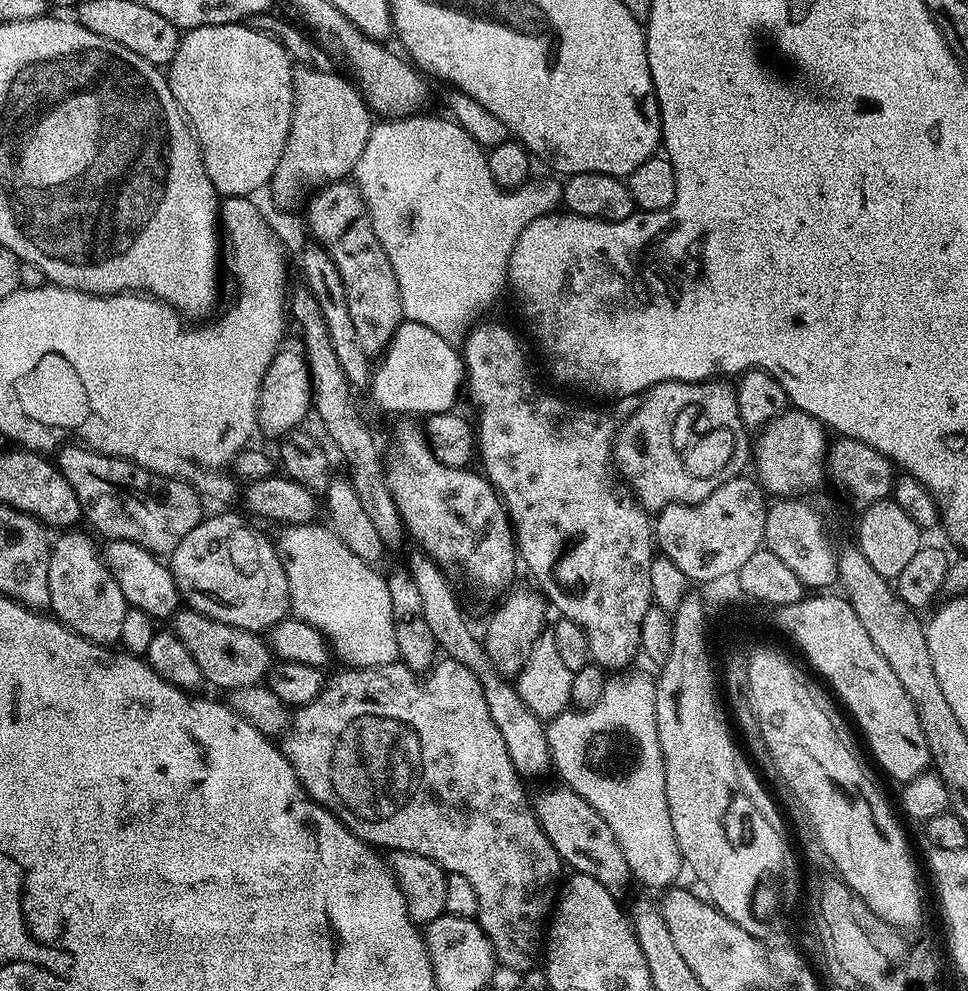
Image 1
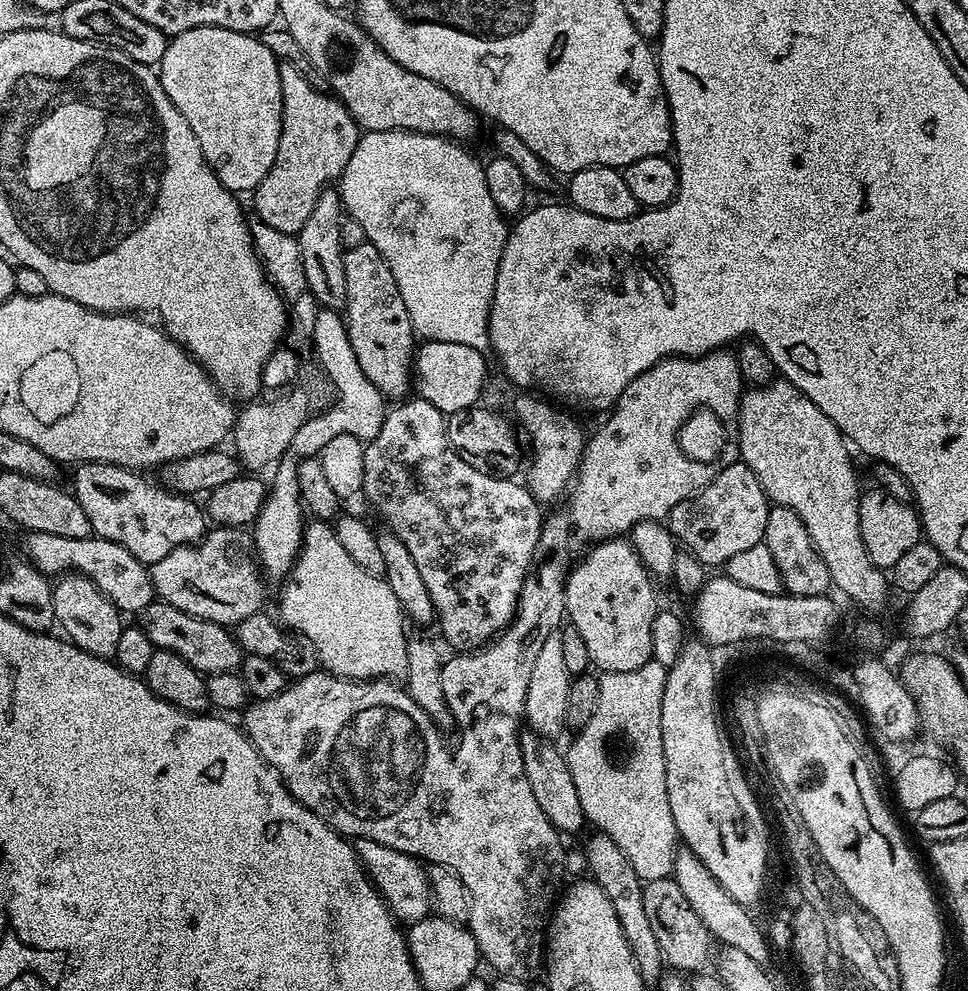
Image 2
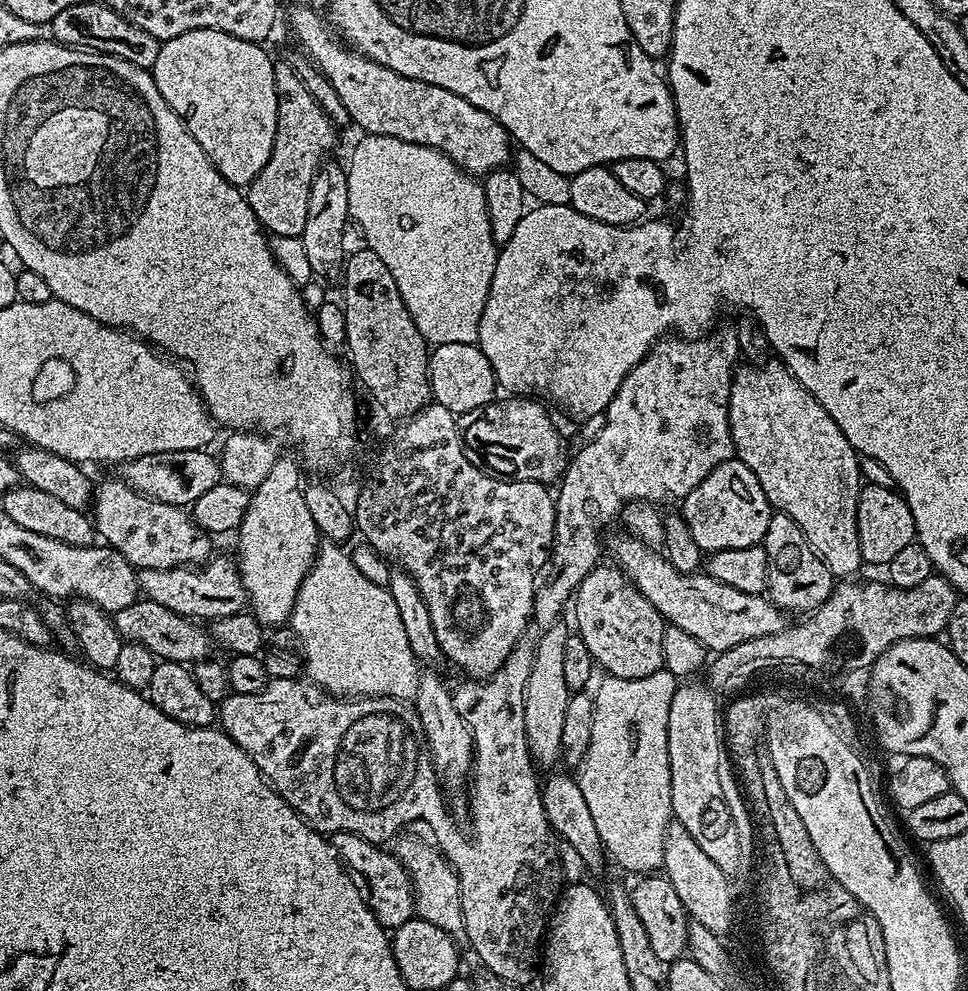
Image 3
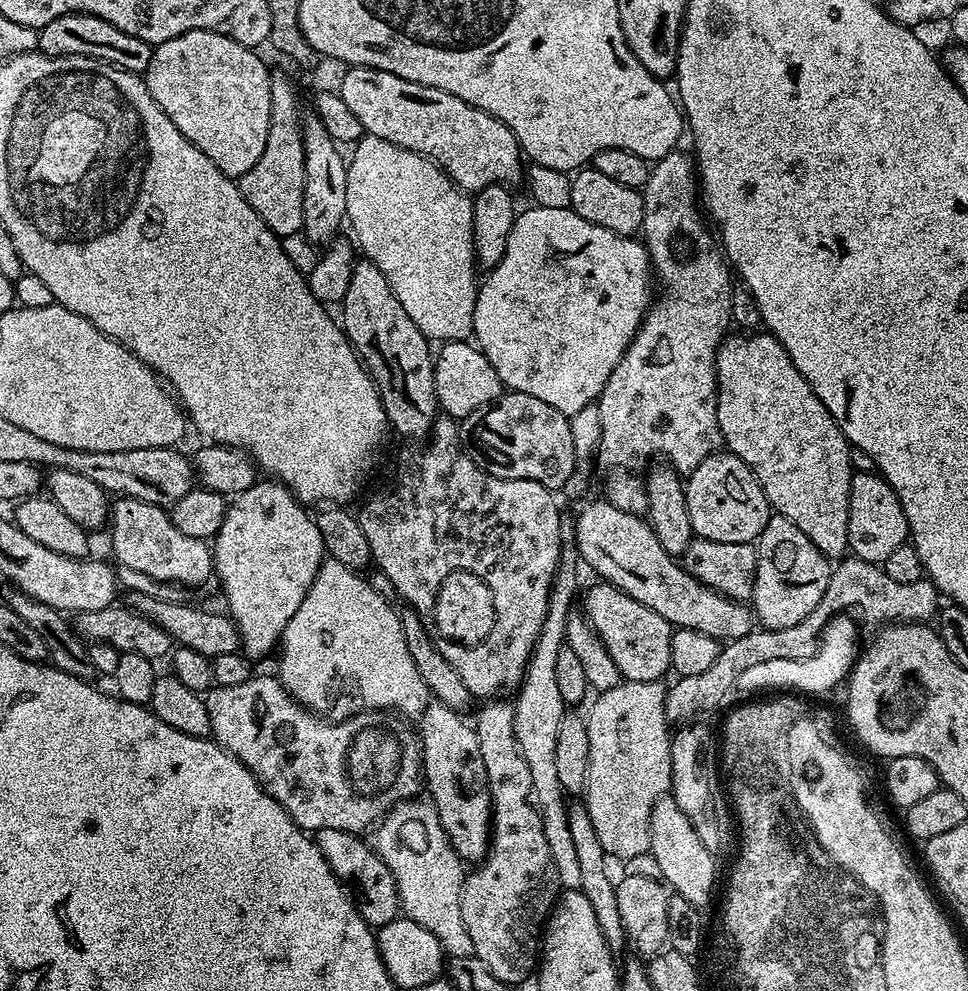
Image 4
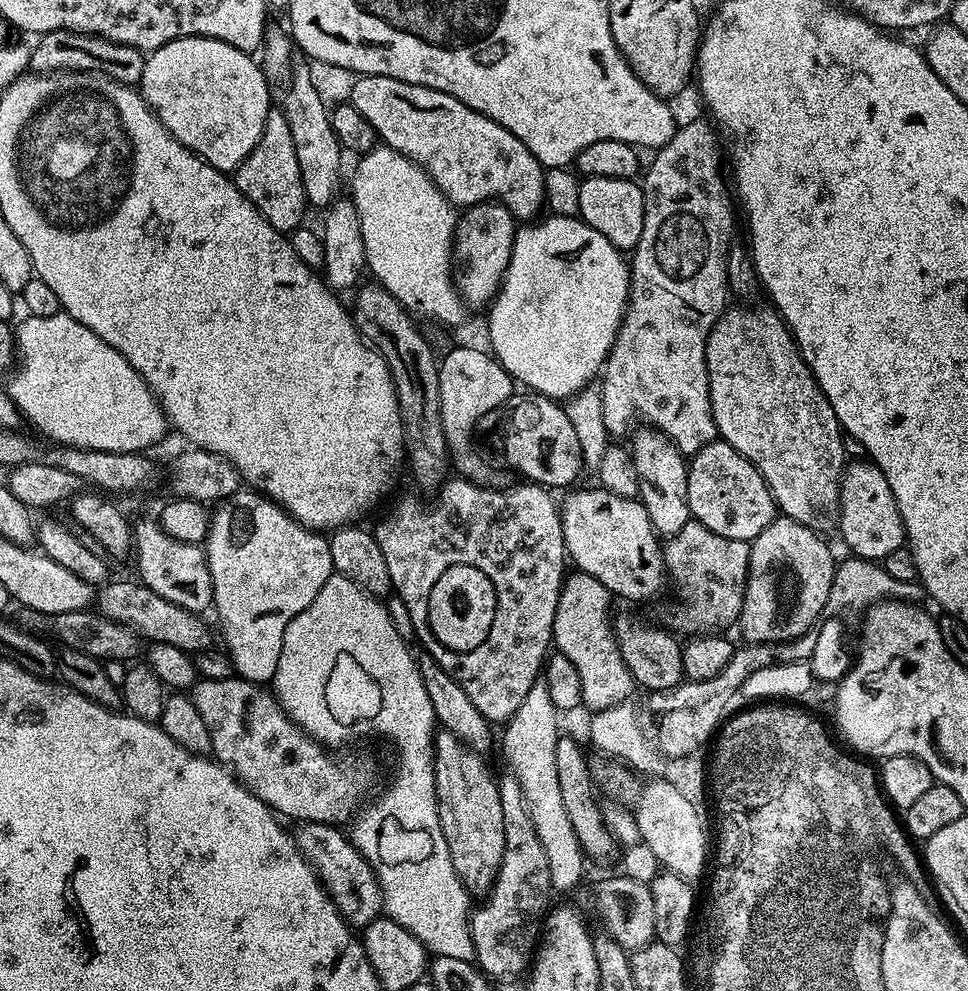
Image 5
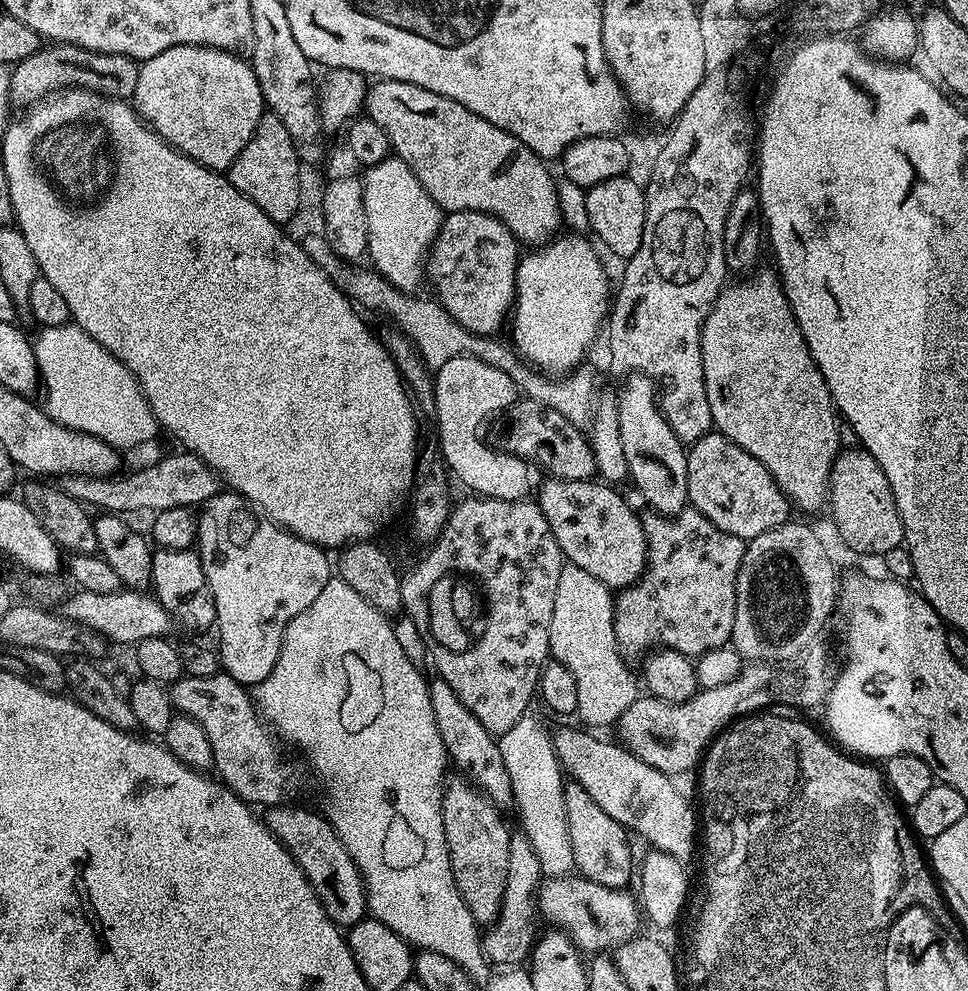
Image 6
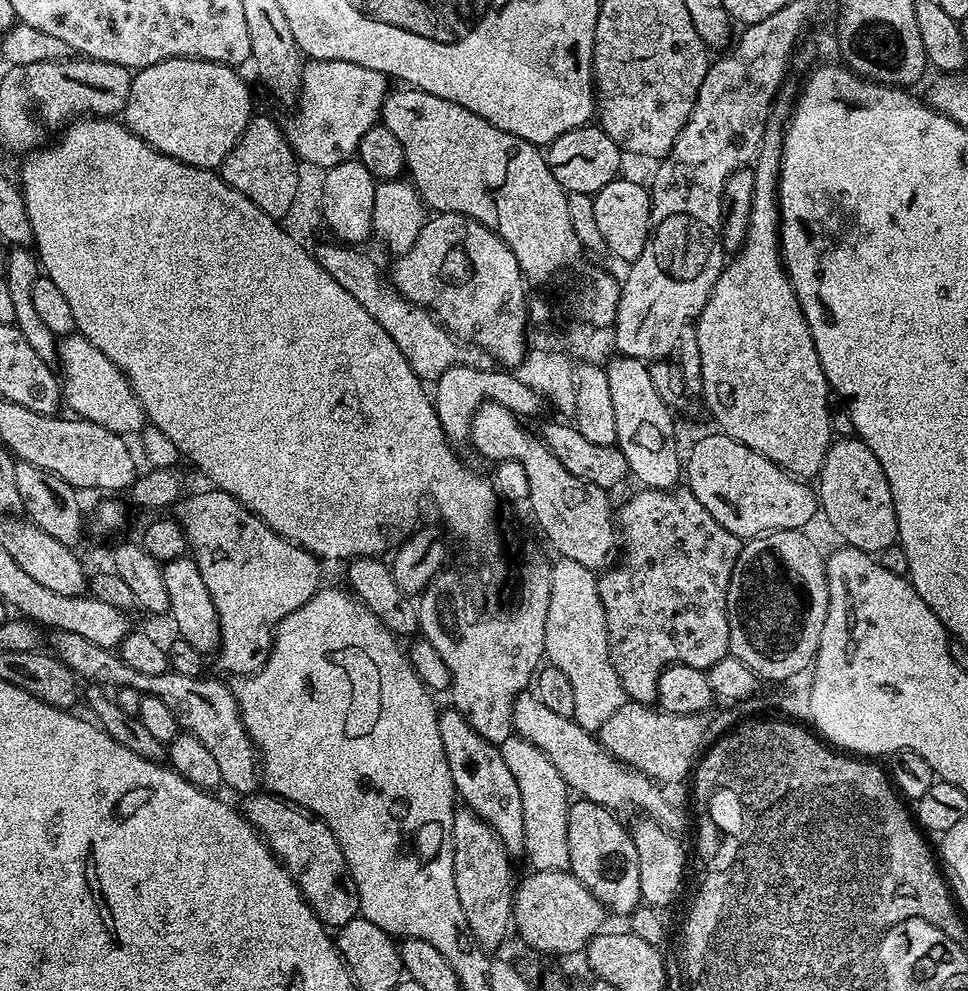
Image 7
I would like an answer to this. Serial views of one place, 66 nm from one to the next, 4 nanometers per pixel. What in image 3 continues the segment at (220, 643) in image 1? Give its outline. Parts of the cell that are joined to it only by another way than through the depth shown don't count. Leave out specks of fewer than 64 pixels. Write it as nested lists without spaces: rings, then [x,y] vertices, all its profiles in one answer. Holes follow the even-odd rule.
[[[145,598],[137,599],[135,604],[126,606],[126,610],[115,612],[114,623],[124,642],[146,646],[146,650],[150,650],[150,654],[154,654],[157,661],[191,666],[200,660],[209,659],[214,652],[211,639],[205,633],[203,636],[191,619],[179,616],[174,611]]]

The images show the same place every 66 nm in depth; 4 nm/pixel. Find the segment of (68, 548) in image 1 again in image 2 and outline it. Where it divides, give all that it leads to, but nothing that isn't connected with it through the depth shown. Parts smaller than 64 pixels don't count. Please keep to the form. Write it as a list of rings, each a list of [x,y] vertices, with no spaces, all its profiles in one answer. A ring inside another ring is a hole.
[[[65,573],[53,585],[52,601],[56,624],[66,632],[65,637],[71,643],[79,646],[83,652],[103,659],[115,657],[124,627],[123,617],[116,604],[107,599],[89,579],[80,573]]]

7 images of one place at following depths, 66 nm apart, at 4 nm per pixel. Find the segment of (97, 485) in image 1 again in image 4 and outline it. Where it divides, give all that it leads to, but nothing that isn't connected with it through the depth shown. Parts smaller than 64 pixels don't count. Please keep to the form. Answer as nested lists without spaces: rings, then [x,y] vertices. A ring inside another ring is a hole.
[[[120,498],[111,505],[110,508],[110,529],[112,528],[112,552],[116,557],[114,558],[116,564],[125,563],[130,566],[131,570],[138,570],[141,574],[148,574],[150,578],[156,579],[160,583],[177,584],[188,588],[200,588],[208,579],[213,579],[214,576],[214,561],[212,559],[212,548],[209,541],[199,540],[198,538],[190,538],[190,534],[182,534],[182,530],[178,530],[178,526],[174,526],[171,515],[165,509],[158,507],[156,504],[150,502],[142,502],[141,500],[130,500],[127,498]]]

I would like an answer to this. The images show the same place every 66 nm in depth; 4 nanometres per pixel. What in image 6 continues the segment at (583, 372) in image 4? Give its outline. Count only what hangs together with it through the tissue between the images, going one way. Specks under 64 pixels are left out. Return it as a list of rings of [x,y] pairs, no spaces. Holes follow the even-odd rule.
[[[563,234],[557,235],[555,238],[549,240],[547,244],[537,247],[535,250],[525,251],[528,253],[526,253],[525,256],[523,253],[523,255],[519,257],[516,265],[516,302],[514,305],[514,315],[510,320],[510,329],[512,328],[512,340],[510,339],[510,344],[521,360],[531,364],[533,368],[545,374],[568,374],[577,366],[585,363],[584,355],[587,354],[588,347],[595,342],[596,331],[598,331],[599,328],[601,331],[602,325],[605,323],[606,317],[610,311],[610,297],[614,292],[613,285],[608,285],[608,272],[604,269],[604,264],[600,261],[599,254],[596,253],[597,245],[593,243],[587,235],[567,235],[568,236],[563,236]]]

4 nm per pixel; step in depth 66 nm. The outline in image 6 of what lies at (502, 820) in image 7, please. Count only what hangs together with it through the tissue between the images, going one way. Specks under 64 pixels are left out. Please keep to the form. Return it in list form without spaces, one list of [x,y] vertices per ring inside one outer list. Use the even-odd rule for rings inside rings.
[[[433,679],[429,683],[428,693],[430,694],[430,706],[434,706],[434,722],[438,726],[438,734],[442,734],[442,742],[444,749],[448,752],[449,761],[455,767],[457,764],[461,768],[457,769],[475,784],[479,792],[483,792],[489,802],[501,810],[511,809],[514,801],[510,786],[510,773],[506,771],[506,762],[502,762],[502,750],[497,737],[492,736],[490,730],[486,730],[486,726],[482,726],[482,722],[478,722],[478,718],[474,718],[474,714],[470,714],[470,710],[466,710],[466,705],[458,698],[458,694],[454,694],[454,690],[450,690],[450,686],[445,680]]]

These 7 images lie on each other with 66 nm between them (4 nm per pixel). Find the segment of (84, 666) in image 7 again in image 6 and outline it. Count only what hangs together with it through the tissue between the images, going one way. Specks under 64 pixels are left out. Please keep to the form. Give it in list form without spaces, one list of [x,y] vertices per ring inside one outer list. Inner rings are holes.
[[[185,674],[171,685],[170,695],[173,709],[179,715],[194,718],[206,730],[210,750],[214,750],[214,772],[219,783],[249,806],[275,806],[287,797],[284,795],[295,786],[296,776],[284,761],[273,729],[262,719],[245,685],[223,674]]]

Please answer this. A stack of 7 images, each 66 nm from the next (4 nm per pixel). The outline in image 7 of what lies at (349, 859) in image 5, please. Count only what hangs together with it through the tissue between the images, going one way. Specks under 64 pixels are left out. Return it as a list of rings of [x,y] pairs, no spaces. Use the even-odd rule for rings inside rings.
[[[264,790],[245,795],[243,800],[244,819],[268,845],[268,849],[273,852],[281,866],[292,875],[310,910],[314,910],[325,928],[338,930],[346,926],[346,922],[360,915],[358,890],[346,866],[346,858],[326,822]]]

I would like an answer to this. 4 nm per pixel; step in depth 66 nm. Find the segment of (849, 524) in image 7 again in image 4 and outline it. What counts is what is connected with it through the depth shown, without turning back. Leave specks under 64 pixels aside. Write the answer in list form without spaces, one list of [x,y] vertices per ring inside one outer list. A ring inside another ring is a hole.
[[[875,471],[856,472],[850,486],[850,526],[848,546],[851,555],[871,564],[884,565],[890,553],[909,543],[908,523],[898,494]]]

